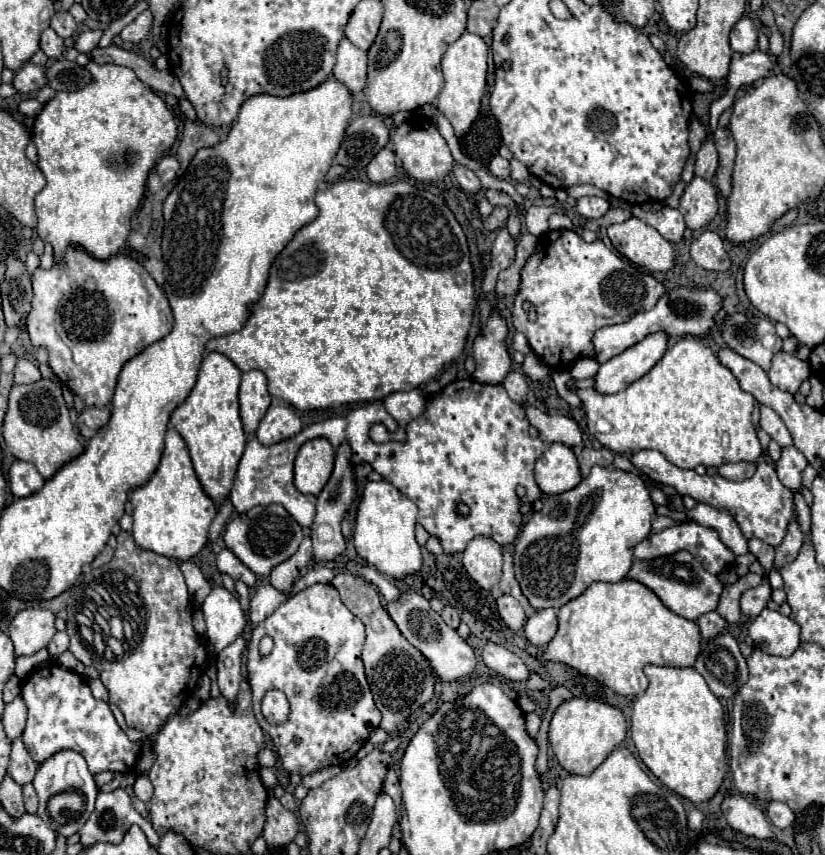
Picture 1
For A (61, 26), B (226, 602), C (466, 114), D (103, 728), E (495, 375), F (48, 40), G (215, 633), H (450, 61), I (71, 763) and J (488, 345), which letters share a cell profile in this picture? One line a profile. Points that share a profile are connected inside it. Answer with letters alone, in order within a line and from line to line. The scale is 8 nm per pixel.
A
B G
C H
D
E J
F
I

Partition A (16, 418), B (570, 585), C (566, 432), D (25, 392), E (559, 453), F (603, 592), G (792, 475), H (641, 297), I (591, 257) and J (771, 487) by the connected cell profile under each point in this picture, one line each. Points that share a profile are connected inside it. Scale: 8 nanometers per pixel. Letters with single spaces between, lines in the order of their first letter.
A D
B
C
E
F
G
H I
J

